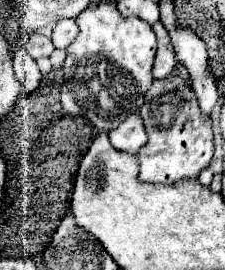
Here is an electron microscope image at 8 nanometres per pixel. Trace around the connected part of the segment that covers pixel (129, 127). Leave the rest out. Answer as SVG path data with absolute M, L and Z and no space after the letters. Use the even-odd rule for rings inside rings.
M133 113L117 129L111 129L109 139L117 151L137 153L147 143L147 133L145 133L139 113Z

